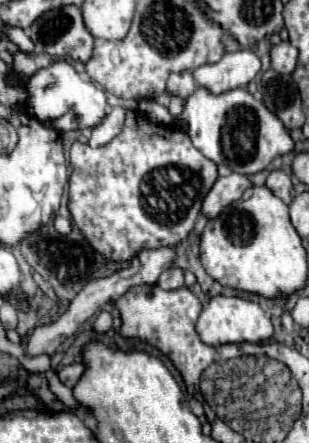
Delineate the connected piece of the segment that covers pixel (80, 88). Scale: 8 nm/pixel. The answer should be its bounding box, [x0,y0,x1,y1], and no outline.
[27,61,107,131]

